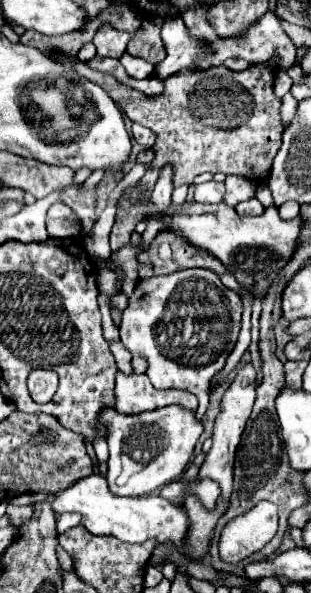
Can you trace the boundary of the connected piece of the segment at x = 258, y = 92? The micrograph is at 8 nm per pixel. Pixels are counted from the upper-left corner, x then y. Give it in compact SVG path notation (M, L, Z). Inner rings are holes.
M96 16L96 20L92 20L88 24L88 28L84 28L80 32L64 34L64 36L44 36L40 32L26 30L20 36L20 42L36 46L38 50L42 50L44 54L50 54L50 56L52 54L54 56L68 54L74 60L74 68L78 74L82 74L90 82L96 82L98 86L102 86L108 92L108 96L124 110L124 114L132 122L138 122L146 128L150 128L158 136L156 144L154 144L156 156L150 162L150 168L146 170L142 180L130 190L132 208L116 212L116 222L110 232L112 252L118 252L122 246L126 246L130 242L130 234L136 228L136 224L146 218L146 208L140 208L140 202L144 202L144 192L146 194L152 192L152 188L158 182L160 172L166 164L170 164L174 170L172 182L180 182L180 184L190 184L202 172L210 172L210 174L222 172L226 176L234 174L234 176L242 176L242 178L256 182L256 186L264 184L264 180L270 176L272 160L280 148L282 132L284 132L284 122L280 118L280 102L282 100L276 98L272 92L272 76L274 76L272 66L254 64L244 72L216 70L218 74L224 74L224 76L220 76L220 82L222 82L220 92L212 92L212 94L198 86L198 78L196 78L198 72L186 72L186 74L180 72L176 76L170 76L164 82L166 88L164 88L162 96L148 98L142 92L120 84L116 78L112 78L112 74L100 74L98 70L88 68L88 64L78 58L78 50L84 44L92 42L92 38L98 30L98 24L100 24L100 20ZM216 112L222 114L224 122L220 122L218 126L214 124L216 120L212 120L210 124L204 124L204 120L208 122L210 118L214 118Z

